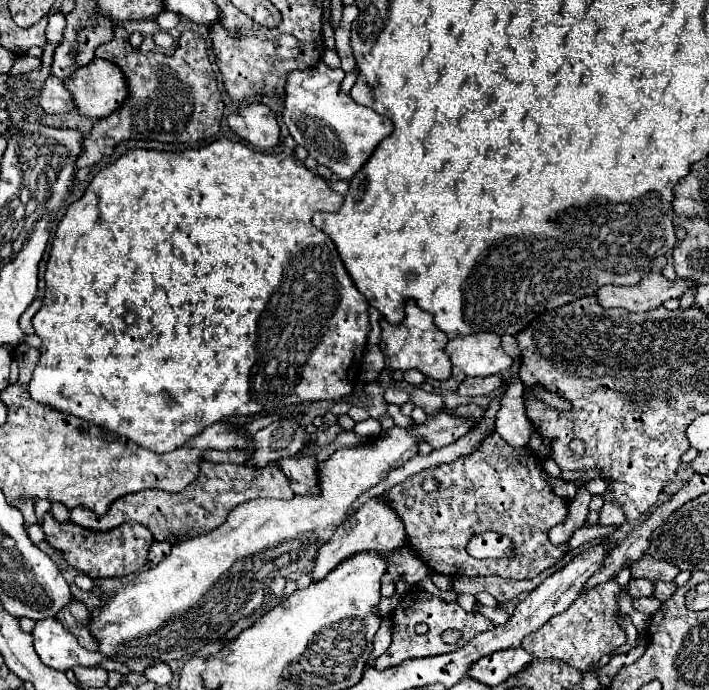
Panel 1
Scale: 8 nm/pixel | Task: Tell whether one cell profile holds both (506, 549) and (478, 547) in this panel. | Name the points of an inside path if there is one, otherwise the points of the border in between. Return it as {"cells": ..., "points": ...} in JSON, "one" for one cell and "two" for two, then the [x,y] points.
{"cells":"one","points":[[487,551]]}

